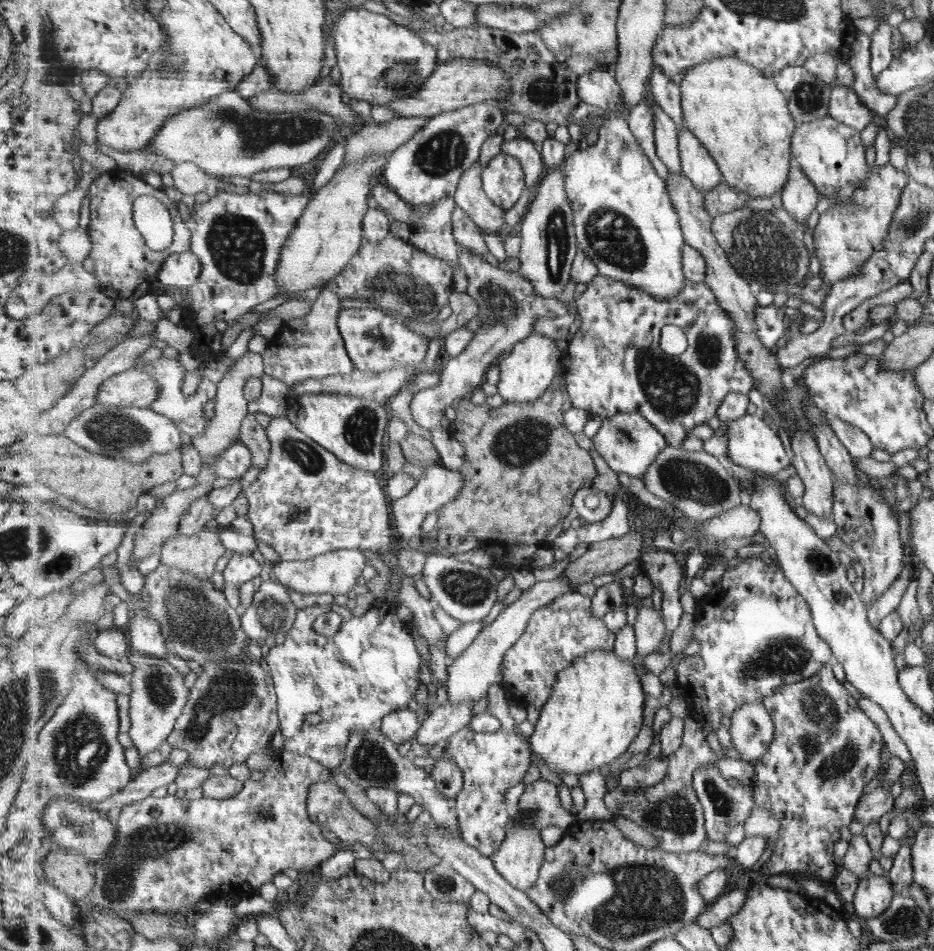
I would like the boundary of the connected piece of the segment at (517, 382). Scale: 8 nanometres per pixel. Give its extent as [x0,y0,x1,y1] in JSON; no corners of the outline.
[497,332,561,404]

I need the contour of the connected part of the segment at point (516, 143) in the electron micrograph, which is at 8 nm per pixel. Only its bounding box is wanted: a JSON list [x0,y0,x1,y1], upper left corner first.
[502,135,547,203]

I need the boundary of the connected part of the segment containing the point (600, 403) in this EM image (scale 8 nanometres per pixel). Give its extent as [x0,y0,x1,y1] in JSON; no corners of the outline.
[562,273,753,448]

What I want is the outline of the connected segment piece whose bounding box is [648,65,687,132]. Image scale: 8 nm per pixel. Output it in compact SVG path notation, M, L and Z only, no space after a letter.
M655 65L648 86L654 102L678 125L679 131L682 132L687 128L682 111L680 84L673 82L673 78L663 71L663 67Z

